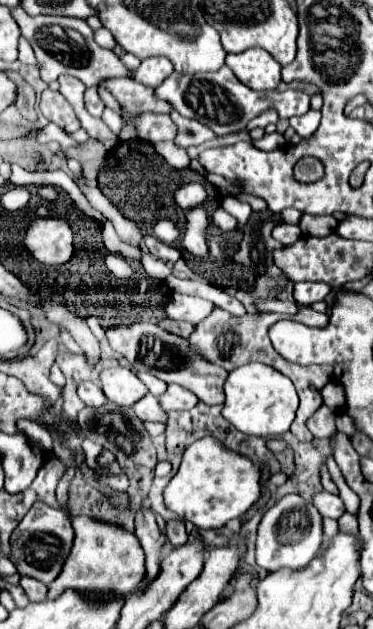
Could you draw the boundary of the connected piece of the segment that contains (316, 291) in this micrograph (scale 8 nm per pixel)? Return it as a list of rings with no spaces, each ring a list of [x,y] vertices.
[[[298,282],[294,286],[294,300],[300,304],[300,306],[310,306],[318,300],[324,300],[330,292],[330,286],[322,284],[322,282]]]

